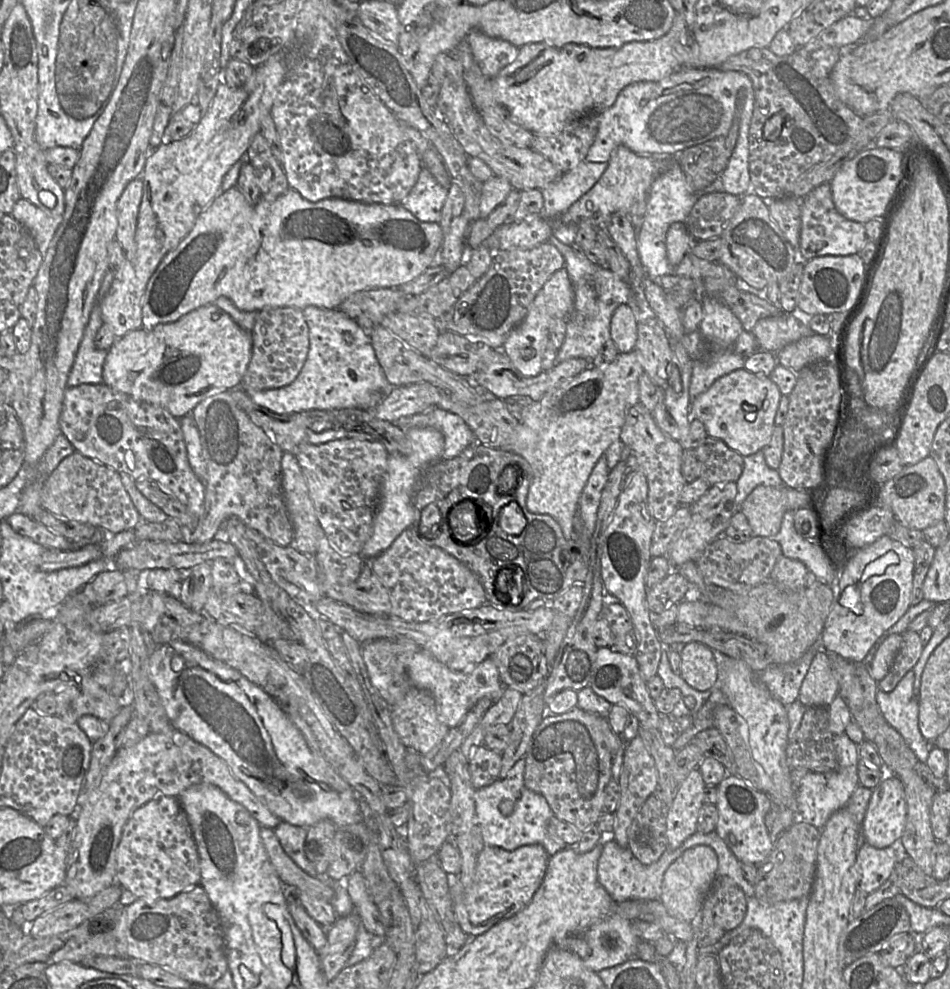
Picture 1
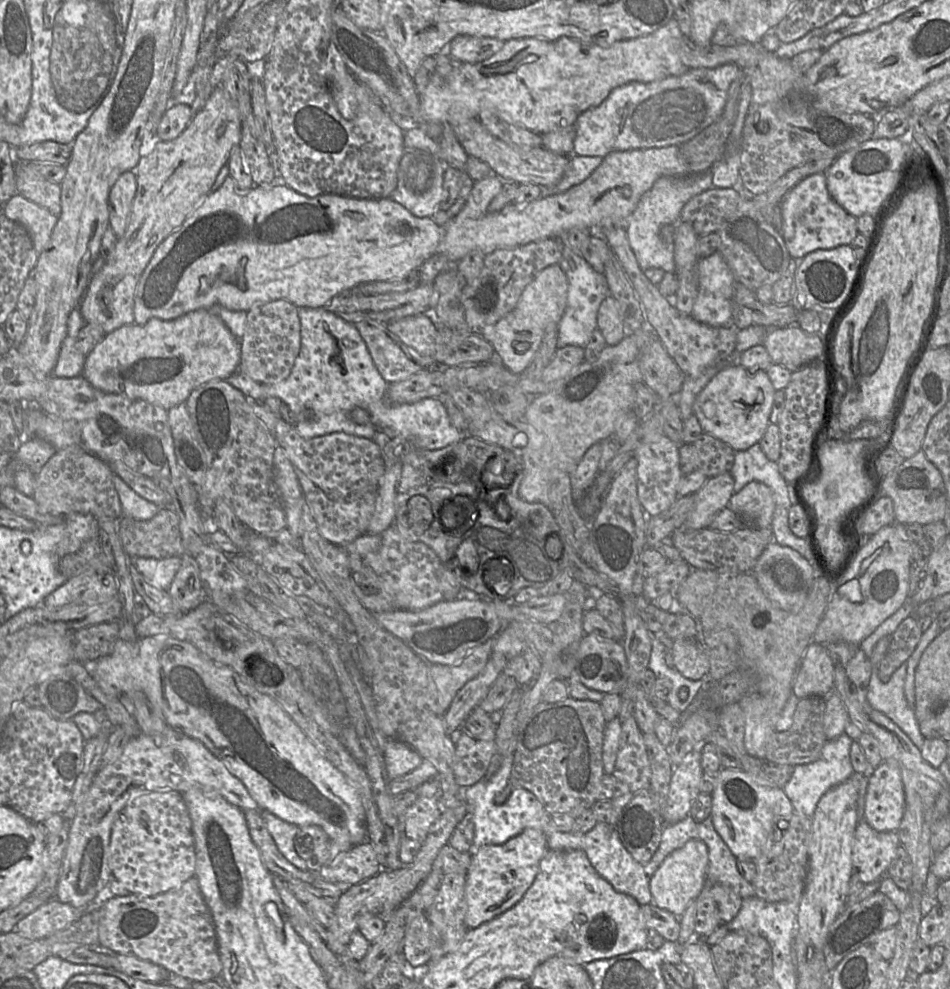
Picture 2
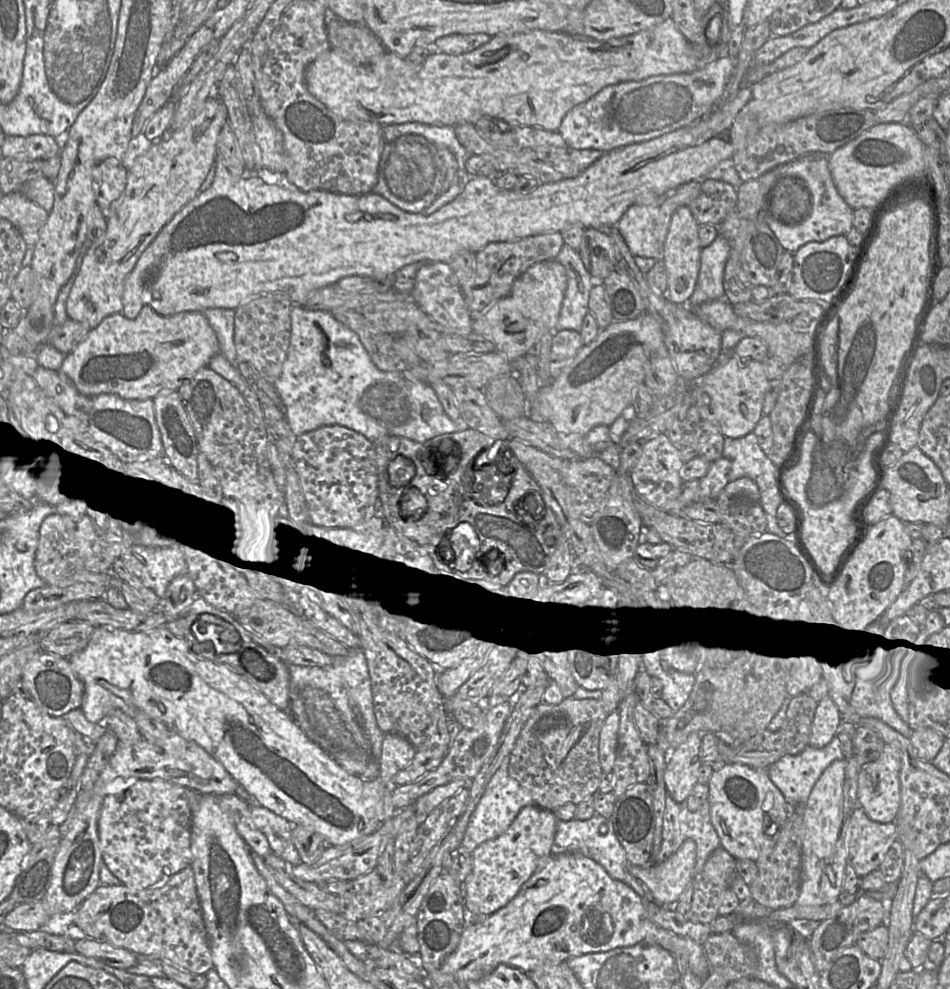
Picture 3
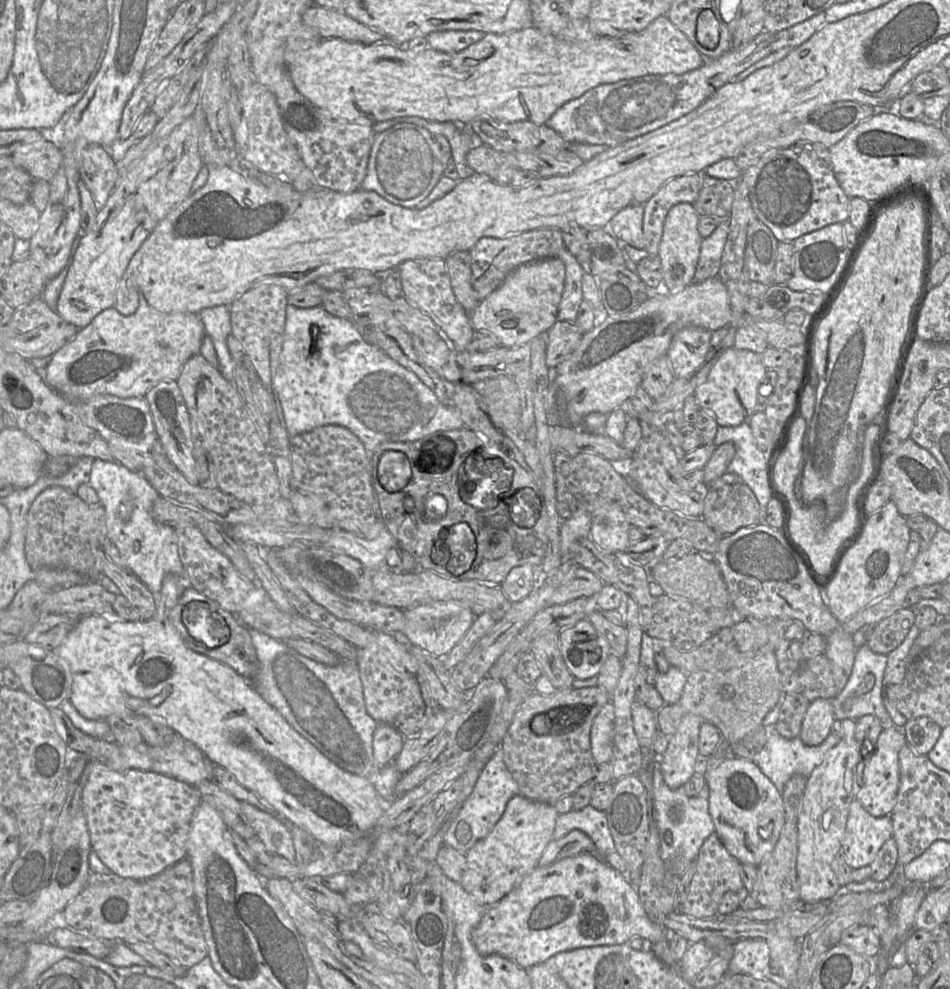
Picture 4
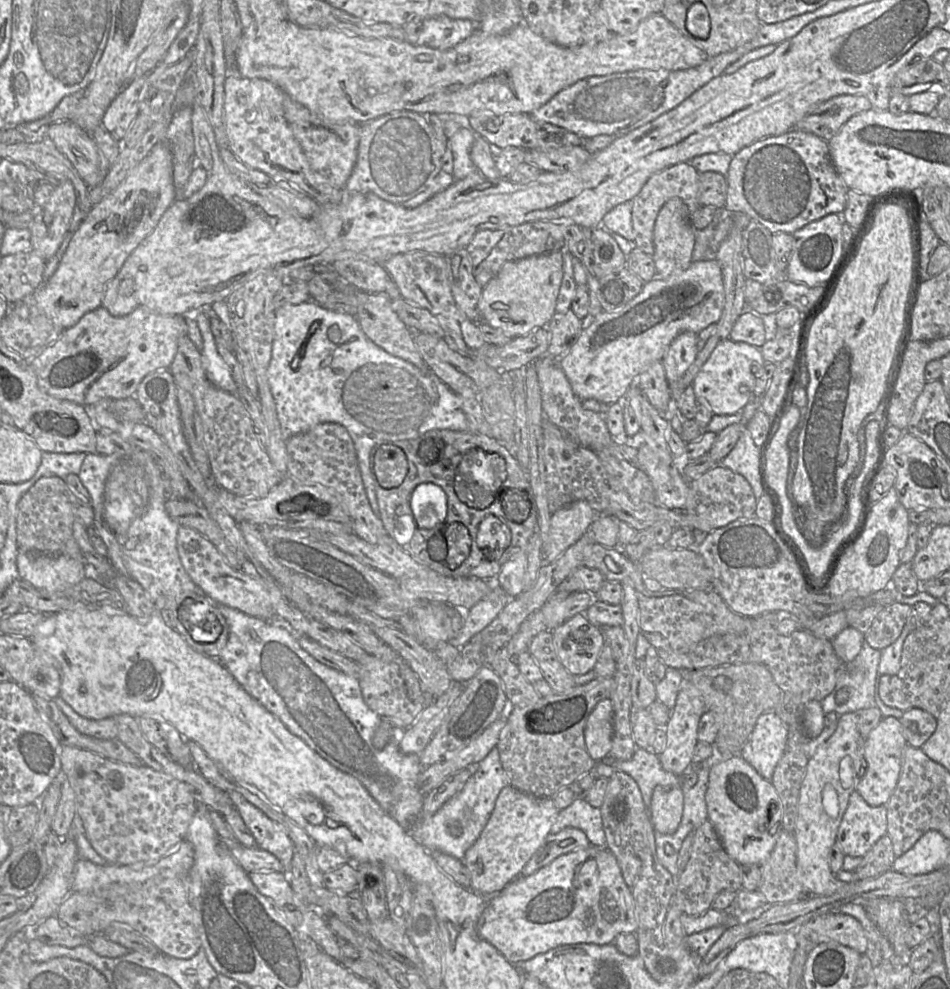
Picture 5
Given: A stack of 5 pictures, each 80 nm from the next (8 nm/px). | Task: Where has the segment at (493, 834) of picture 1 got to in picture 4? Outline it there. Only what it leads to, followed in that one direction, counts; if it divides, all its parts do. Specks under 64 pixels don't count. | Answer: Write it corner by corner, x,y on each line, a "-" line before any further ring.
499,748
483,767
473,791
462,803
458,813
447,822
443,843
466,854
480,839
487,836
502,817
508,801
520,794
518,784
507,770
503,751

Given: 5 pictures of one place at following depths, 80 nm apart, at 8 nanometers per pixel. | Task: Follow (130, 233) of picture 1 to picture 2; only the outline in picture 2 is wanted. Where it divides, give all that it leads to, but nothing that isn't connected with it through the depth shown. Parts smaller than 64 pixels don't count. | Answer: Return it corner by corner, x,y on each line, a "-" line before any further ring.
132,171
122,173
110,189
109,227
117,238
125,233
136,190
136,176

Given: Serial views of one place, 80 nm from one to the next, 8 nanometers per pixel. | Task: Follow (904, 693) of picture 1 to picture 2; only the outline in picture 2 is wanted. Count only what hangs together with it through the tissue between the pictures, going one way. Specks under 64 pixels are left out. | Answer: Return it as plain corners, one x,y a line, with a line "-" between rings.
901,665
887,682
878,677
878,669
872,668
867,700
870,705
892,720
919,749
925,737
920,731
914,708
908,705
904,694
907,665

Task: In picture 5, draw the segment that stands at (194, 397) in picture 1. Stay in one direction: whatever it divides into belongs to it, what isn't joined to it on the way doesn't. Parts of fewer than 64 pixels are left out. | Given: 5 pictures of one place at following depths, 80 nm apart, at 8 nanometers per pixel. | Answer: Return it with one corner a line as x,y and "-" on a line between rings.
100,306
87,312
74,326
64,329
57,341
30,363
44,392
88,407
104,399
134,397
146,375
169,370
179,339
187,330
184,315
159,315
140,306
127,316
115,317

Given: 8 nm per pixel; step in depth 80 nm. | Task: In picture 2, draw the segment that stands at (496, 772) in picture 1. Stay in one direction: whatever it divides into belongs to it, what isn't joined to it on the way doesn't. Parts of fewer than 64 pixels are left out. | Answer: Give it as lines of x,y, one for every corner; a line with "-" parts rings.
463,730
454,731
450,737
451,741
455,743
453,773
457,784
462,787
469,787
483,780
491,758
497,752
495,742
475,739

